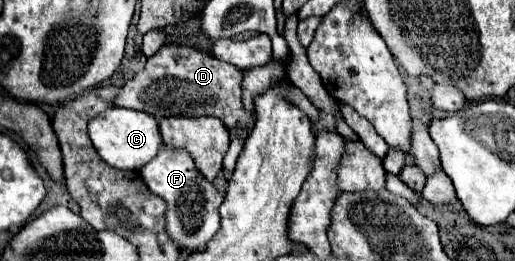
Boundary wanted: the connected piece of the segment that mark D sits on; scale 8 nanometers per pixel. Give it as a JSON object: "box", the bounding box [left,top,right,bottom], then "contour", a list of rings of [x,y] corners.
{"box":[114,43,256,171],"contour":[[[170,43],[148,59],[144,71],[136,73],[126,85],[120,87],[118,95],[114,97],[114,105],[134,111],[148,111],[148,115],[154,117],[212,115],[218,117],[226,125],[226,129],[230,131],[240,129],[240,135],[232,135],[230,149],[224,155],[224,169],[234,171],[242,145],[256,123],[254,113],[248,113],[242,105],[242,87],[240,87],[242,77],[244,71],[240,67],[220,61],[208,51]]]}

